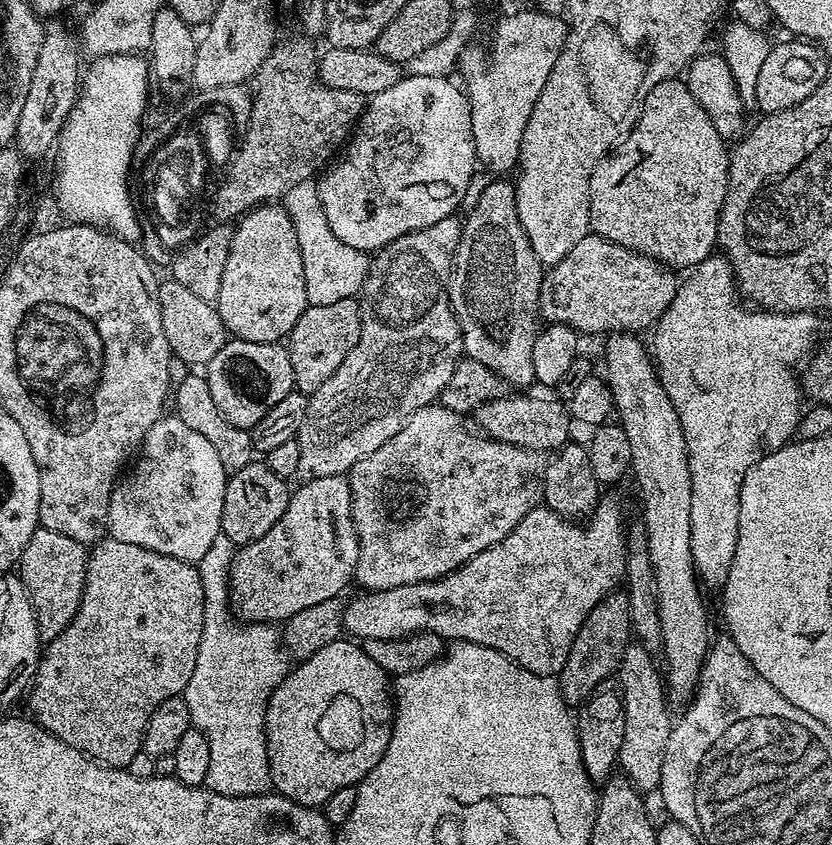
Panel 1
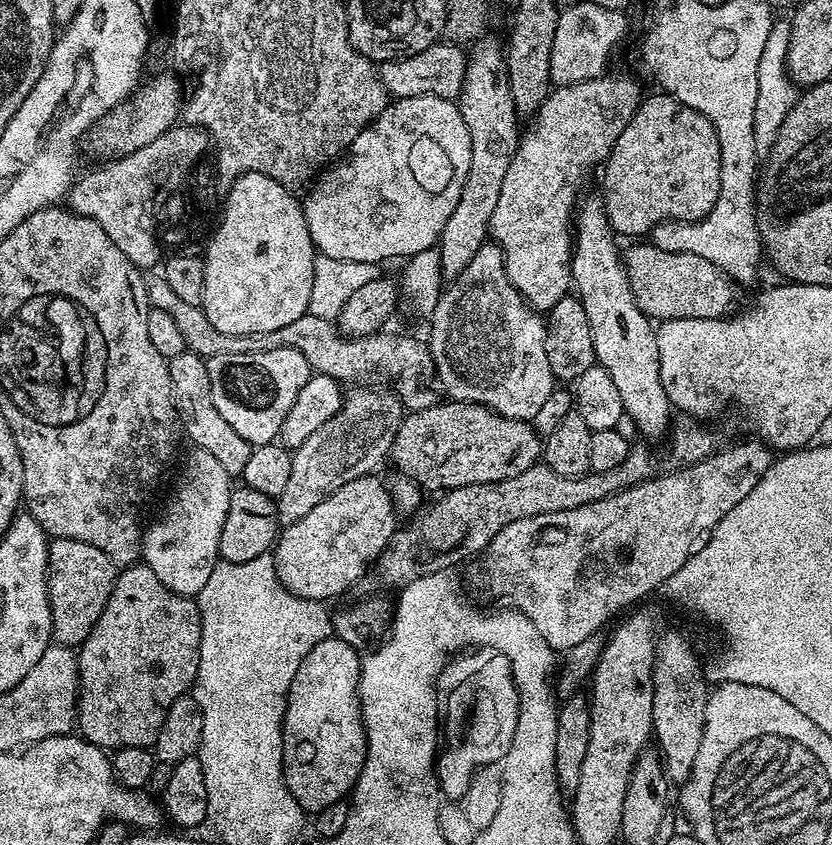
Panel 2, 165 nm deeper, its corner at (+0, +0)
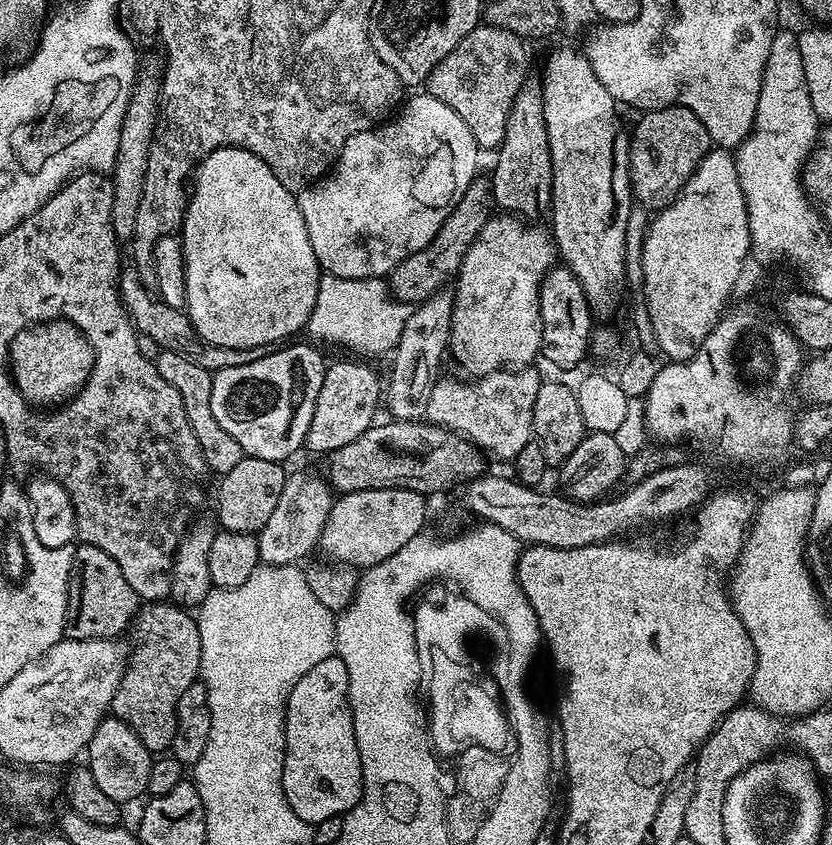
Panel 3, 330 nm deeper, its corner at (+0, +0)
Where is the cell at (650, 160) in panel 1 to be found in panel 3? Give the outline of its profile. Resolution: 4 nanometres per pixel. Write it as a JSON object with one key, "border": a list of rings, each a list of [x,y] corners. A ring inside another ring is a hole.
{"border":[[[675,106],[670,108],[655,108],[653,112],[645,112],[639,118],[641,120],[637,122],[636,129],[631,129],[630,143],[628,146],[628,177],[632,180],[632,194],[644,208],[648,210],[661,210],[667,207],[679,192],[682,191],[683,187],[686,186],[687,180],[691,178],[692,174],[694,174],[695,168],[698,167],[704,156],[709,152],[710,141],[708,138],[708,131],[706,130],[706,126],[702,126],[702,122],[694,113],[685,108],[678,108]]]}

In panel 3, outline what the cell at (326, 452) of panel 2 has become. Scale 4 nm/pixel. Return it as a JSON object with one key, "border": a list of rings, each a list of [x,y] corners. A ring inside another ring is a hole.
{"border":[[[289,475],[282,486],[282,495],[278,497],[278,506],[274,506],[274,514],[270,514],[266,526],[262,526],[258,533],[261,565],[278,567],[302,561],[300,559],[311,548],[315,549],[319,545],[333,499],[334,492],[327,479]]]}

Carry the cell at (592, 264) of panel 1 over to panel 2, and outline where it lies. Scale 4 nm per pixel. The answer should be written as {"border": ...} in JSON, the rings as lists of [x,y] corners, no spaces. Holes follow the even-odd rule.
{"border":[[[651,242],[629,244],[632,245],[625,247],[622,252],[624,270],[636,304],[649,320],[719,320],[727,317],[737,307],[737,285],[718,266],[706,262],[706,258],[693,252],[657,246]]]}

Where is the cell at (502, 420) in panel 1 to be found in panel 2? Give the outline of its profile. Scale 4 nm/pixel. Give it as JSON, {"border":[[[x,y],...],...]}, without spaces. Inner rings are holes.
{"border":[[[448,400],[431,404],[426,410],[408,412],[394,434],[390,464],[401,476],[411,476],[421,489],[440,494],[449,488],[493,484],[514,478],[538,463],[542,456],[542,437],[527,420],[511,420],[487,408],[484,404],[465,404],[462,400]]]}

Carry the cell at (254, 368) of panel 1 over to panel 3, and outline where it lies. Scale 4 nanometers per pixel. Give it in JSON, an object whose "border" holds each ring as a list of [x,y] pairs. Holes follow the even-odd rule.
{"border":[[[291,344],[265,351],[254,362],[246,362],[246,366],[226,366],[226,370],[212,373],[210,407],[214,409],[214,418],[242,446],[245,456],[284,462],[287,456],[304,448],[306,430],[310,430],[310,418],[314,418],[314,402],[318,402],[318,390],[322,390],[326,360],[308,344]]]}

